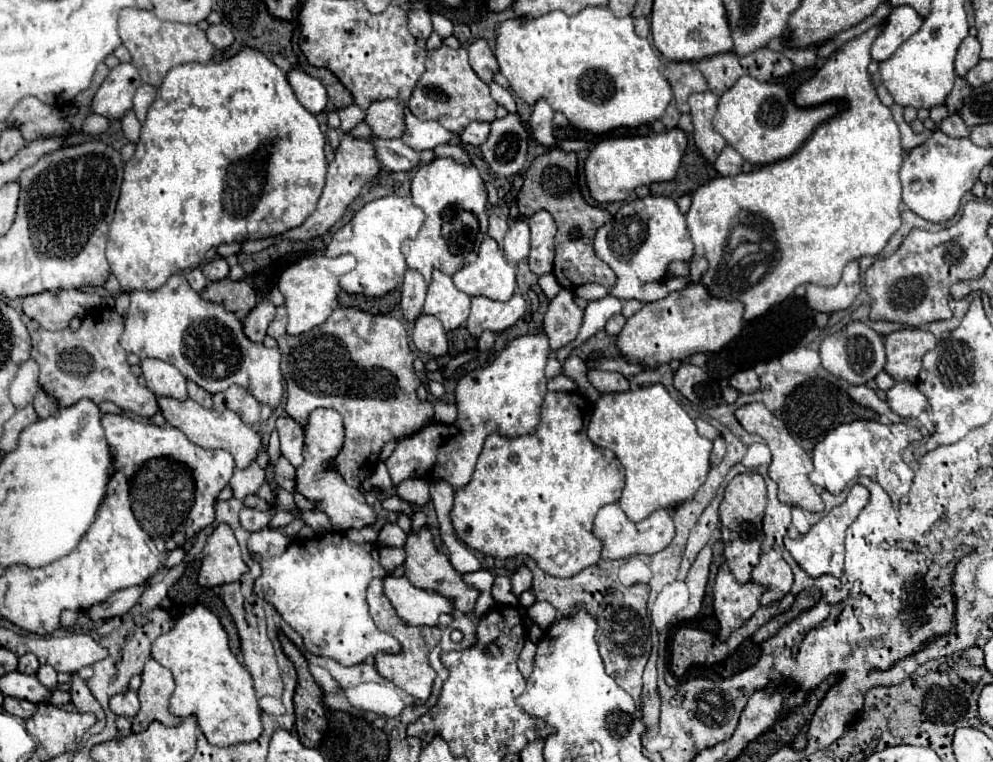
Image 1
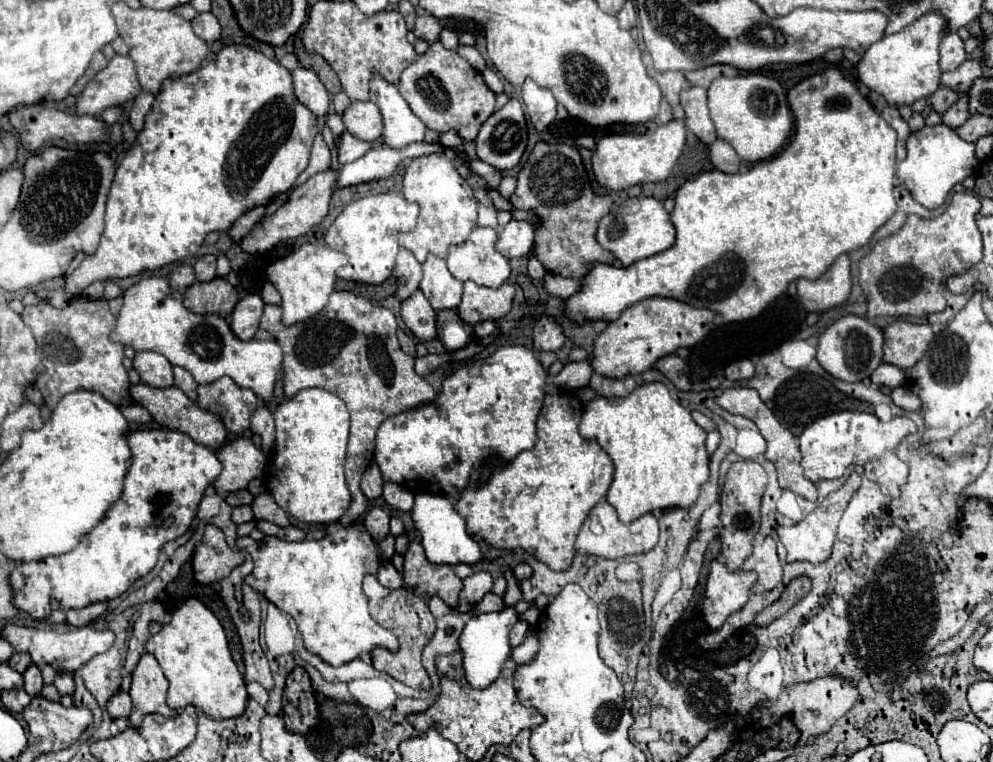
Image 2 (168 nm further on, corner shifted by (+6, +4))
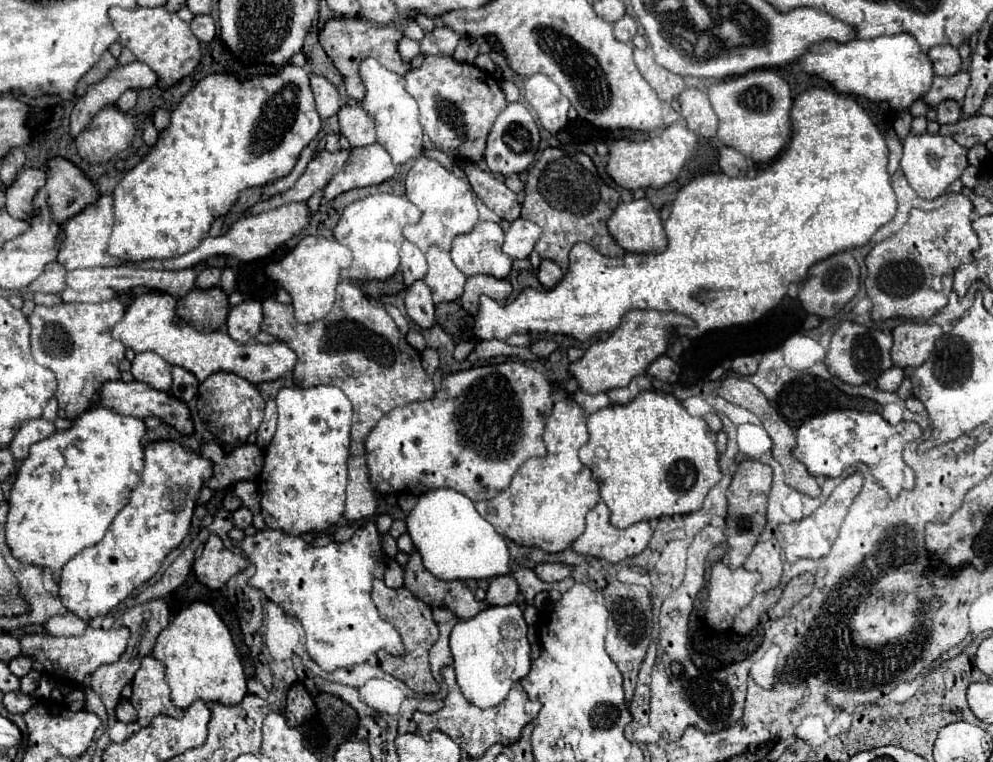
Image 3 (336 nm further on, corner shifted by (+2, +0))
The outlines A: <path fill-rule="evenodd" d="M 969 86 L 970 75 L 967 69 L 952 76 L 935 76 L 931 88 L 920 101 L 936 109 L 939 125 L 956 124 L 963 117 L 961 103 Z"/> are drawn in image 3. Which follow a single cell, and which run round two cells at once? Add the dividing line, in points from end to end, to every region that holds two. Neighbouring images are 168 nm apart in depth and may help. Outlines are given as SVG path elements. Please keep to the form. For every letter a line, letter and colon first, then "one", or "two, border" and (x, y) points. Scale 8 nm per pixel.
A: two, border (960, 104), (954, 99), (944, 99), (936, 108)

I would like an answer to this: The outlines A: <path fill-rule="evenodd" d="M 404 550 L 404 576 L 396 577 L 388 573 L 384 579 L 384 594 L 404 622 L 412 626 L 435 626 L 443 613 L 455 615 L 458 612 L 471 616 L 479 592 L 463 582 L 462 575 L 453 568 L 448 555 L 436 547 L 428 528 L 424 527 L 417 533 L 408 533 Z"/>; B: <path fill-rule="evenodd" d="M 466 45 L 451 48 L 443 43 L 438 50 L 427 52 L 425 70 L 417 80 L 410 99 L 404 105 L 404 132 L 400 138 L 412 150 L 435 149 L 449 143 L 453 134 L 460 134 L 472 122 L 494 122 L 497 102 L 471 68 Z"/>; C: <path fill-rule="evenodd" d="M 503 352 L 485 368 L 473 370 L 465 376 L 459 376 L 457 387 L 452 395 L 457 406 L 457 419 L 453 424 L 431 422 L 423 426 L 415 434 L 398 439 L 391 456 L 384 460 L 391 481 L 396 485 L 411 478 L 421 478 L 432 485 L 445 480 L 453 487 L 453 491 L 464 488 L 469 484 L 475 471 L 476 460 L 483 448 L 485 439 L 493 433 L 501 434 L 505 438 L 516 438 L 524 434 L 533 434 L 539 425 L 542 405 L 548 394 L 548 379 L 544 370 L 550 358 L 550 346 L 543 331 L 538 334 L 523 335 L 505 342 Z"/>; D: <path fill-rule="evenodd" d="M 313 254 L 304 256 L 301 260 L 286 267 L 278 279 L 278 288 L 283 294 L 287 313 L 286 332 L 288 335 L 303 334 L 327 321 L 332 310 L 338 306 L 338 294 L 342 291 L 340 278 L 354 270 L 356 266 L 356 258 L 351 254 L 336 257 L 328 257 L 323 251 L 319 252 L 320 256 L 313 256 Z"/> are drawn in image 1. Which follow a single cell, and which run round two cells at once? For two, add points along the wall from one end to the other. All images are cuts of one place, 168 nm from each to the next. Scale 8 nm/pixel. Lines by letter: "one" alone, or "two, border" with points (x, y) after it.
A: two, border (404, 576), (417, 587), (430, 589), (448, 597), (452, 601), (455, 611)
B: two, border (405, 105), (418, 119), (434, 119), (453, 133)
C: one
D: one

